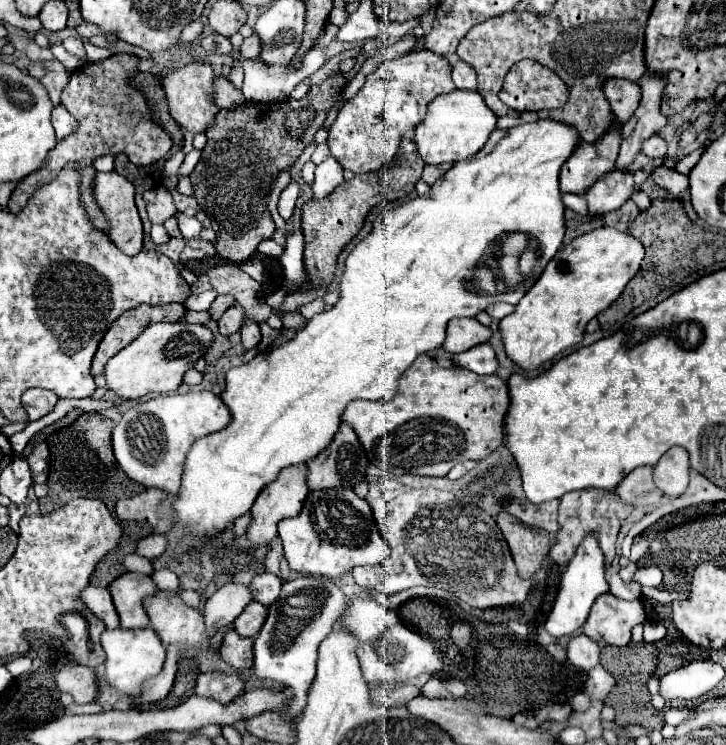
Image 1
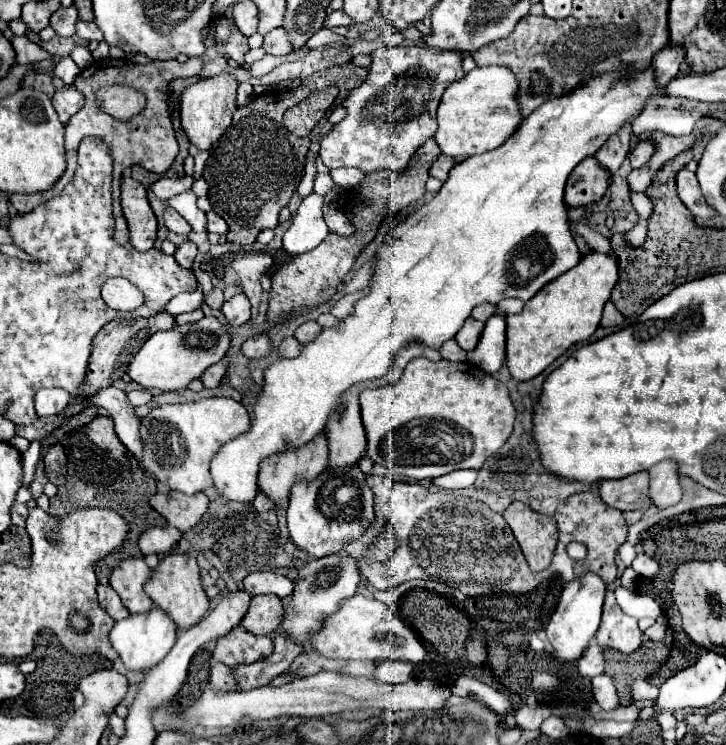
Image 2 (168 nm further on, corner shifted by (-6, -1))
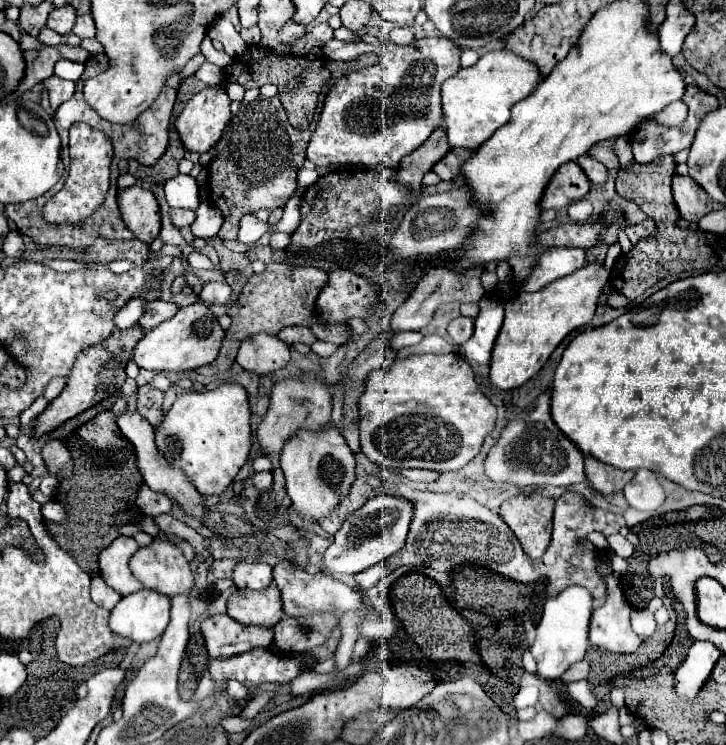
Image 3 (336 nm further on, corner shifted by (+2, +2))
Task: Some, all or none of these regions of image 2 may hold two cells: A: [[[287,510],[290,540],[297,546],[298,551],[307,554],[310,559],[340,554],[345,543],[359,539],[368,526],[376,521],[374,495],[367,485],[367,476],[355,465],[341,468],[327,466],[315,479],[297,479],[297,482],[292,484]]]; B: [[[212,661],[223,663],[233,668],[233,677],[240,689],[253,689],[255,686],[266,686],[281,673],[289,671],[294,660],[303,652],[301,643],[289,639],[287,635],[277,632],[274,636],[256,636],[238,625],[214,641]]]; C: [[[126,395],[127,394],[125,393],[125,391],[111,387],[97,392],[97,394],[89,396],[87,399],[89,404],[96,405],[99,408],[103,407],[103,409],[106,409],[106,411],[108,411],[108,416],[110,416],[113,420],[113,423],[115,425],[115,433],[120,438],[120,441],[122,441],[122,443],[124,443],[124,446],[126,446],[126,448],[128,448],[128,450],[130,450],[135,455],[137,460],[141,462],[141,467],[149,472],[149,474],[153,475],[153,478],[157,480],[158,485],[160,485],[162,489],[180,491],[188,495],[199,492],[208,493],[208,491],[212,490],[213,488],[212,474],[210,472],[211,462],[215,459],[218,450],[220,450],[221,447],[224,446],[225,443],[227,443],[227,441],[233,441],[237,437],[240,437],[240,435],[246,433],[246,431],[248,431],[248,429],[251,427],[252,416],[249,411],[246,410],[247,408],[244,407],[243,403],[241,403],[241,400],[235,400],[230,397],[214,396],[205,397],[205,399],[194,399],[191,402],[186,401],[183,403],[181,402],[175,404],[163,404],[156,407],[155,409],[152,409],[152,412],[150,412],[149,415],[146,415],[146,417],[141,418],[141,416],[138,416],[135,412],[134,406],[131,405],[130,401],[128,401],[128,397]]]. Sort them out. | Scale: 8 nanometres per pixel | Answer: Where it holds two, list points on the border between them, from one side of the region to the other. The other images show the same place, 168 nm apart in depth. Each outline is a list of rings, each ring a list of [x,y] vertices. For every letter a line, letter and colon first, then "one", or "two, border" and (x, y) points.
A: one
B: two, border (274, 636), (274, 647), (269, 654), (233, 668)
C: two, border (141, 418), (139, 432), (143, 451), (140, 461)

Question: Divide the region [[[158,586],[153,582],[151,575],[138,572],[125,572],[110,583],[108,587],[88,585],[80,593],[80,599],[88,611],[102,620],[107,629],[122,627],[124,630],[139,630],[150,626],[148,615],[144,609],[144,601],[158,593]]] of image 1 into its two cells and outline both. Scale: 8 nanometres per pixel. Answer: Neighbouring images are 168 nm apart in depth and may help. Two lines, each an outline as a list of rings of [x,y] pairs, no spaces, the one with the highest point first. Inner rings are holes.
[[[125,572],[111,582],[108,589],[119,616],[119,627],[124,630],[139,630],[150,626],[144,601],[159,592],[151,575]]]
[[[88,585],[80,593],[80,599],[88,611],[102,620],[107,629],[112,630],[119,627],[119,616],[108,587]]]

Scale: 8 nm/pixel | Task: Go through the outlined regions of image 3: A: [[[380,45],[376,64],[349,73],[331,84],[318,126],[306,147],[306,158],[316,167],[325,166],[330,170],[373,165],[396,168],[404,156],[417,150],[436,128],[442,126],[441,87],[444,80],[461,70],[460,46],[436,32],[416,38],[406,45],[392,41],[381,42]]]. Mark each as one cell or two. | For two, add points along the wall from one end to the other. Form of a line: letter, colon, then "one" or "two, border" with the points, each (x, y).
A: one

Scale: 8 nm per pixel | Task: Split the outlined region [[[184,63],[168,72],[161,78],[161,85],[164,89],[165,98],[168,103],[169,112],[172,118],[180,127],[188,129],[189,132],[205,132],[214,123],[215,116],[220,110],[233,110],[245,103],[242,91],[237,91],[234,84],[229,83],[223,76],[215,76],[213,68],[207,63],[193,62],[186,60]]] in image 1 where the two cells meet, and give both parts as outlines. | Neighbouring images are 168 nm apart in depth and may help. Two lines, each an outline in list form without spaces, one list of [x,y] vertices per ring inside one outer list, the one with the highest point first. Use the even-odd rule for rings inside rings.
[[[189,59],[186,61],[188,63],[186,66],[182,63],[177,69],[163,76],[161,85],[164,89],[169,112],[176,123],[180,127],[188,129],[189,132],[202,133],[214,123],[215,116],[220,111],[211,97],[211,81],[214,80],[215,74],[212,71],[213,68],[207,63],[193,62]]]
[[[216,75],[214,80],[211,81],[211,97],[213,97],[215,106],[219,110],[233,110],[246,102],[242,91],[237,91],[234,84],[223,79],[222,75]]]

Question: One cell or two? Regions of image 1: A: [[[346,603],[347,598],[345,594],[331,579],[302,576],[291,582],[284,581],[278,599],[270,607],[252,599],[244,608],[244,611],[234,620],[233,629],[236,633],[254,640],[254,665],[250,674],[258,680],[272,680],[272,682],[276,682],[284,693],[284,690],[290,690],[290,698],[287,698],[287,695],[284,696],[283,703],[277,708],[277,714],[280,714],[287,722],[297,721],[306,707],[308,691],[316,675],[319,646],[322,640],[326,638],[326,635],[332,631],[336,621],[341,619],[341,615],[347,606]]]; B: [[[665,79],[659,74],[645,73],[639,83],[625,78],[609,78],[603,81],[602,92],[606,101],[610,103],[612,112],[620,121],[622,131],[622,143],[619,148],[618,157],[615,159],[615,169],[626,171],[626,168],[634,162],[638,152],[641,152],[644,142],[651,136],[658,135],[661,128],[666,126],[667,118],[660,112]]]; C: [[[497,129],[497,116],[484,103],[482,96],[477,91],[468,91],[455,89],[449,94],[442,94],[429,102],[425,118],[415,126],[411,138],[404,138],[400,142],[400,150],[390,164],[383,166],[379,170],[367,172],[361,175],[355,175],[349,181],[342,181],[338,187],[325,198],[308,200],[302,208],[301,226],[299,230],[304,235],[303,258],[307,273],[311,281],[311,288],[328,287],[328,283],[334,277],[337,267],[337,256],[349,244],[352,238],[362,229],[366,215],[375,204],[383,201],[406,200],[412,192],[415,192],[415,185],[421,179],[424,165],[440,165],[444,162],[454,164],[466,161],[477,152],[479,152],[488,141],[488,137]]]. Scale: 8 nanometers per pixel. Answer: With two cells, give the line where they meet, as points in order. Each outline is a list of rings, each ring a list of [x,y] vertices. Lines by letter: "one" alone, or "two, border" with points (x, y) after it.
A: two, border (268, 607), (265, 619), (254, 638)
B: two, border (639, 83), (639, 102), (630, 117), (622, 124)
C: two, border (411, 138), (418, 157), (425, 164)

